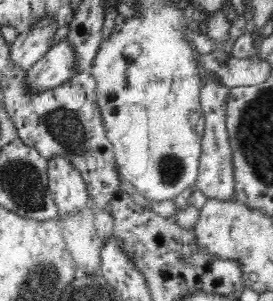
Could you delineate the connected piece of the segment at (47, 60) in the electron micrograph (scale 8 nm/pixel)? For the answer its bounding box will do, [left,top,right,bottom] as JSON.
[26,31,77,89]

